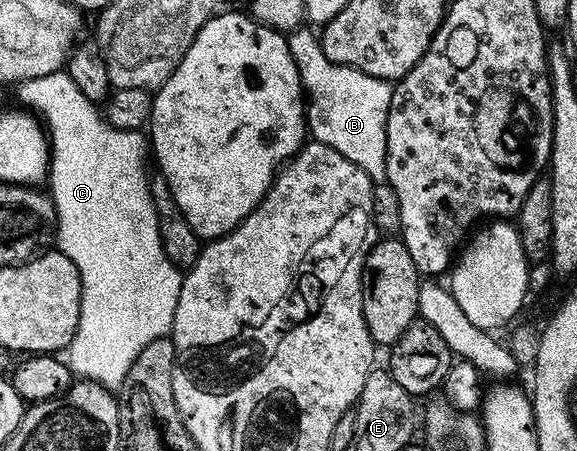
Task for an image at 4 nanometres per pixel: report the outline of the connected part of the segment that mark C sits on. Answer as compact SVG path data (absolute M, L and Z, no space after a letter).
M64 70L44 75L43 78L30 79L17 85L19 100L24 104L23 107L29 108L36 113L47 130L48 141L51 146L50 170L48 173L49 195L54 202L54 208L57 210L57 229L56 246L57 249L71 258L81 276L81 304L80 320L77 322L76 334L73 336L73 342L66 350L66 360L71 371L80 378L96 381L106 388L116 390L121 387L132 362L139 356L140 351L145 346L155 340L157 337L167 336L171 333L174 324L176 302L180 294L183 273L174 263L164 254L163 244L160 242L159 218L155 210L155 202L151 198L150 177L148 178L145 170L146 156L148 160L148 142L141 131L118 129L107 122L101 114L99 107L90 99L85 98L76 87L70 75Z

